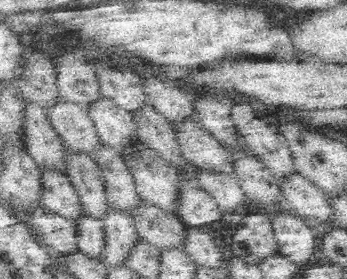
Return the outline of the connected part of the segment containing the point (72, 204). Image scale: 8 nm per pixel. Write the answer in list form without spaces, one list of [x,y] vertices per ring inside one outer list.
[[[43,170],[42,177],[46,186],[43,189],[42,206],[47,211],[77,225],[85,214],[73,183],[68,177],[50,171]]]

